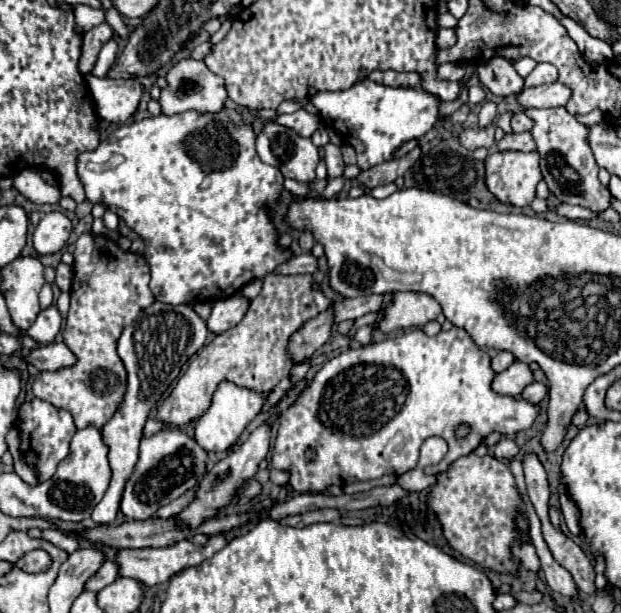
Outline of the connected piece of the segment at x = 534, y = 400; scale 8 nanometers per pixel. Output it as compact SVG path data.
M533 382L523 390L521 396L523 396L523 400L527 400L531 404L541 404L545 400L545 396L547 396L547 386L541 384L541 382Z

